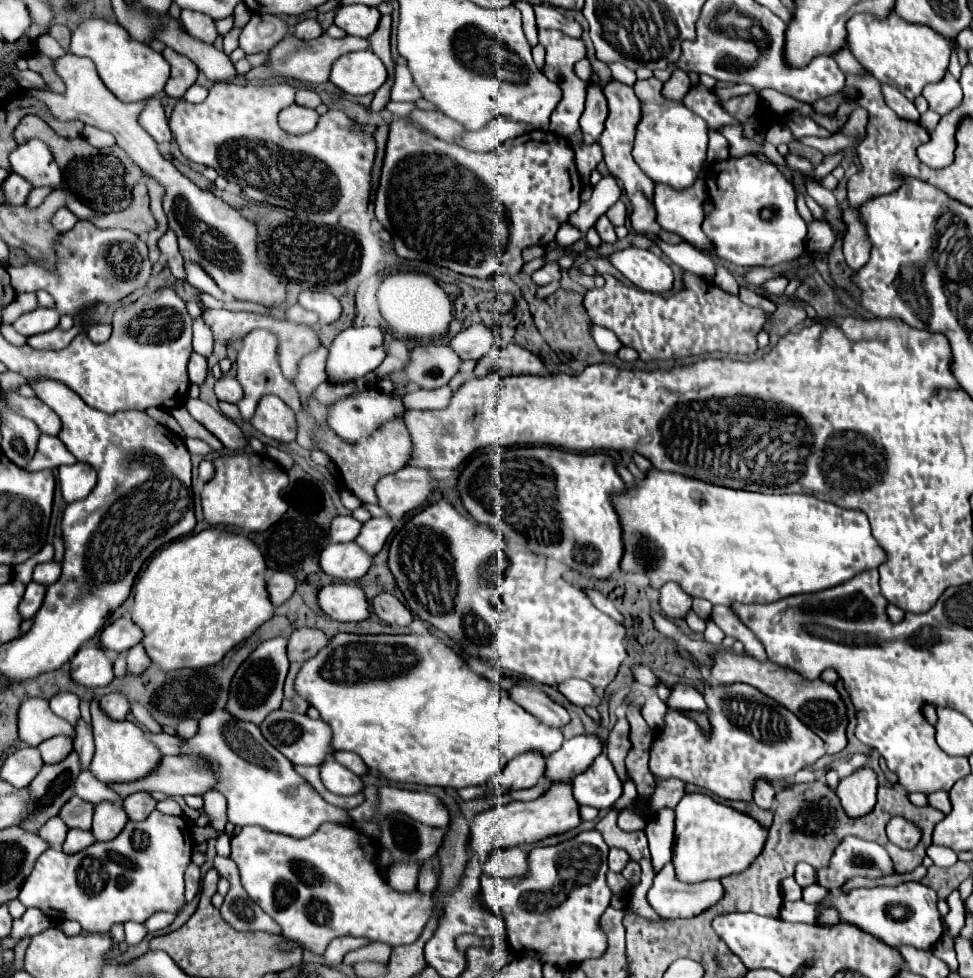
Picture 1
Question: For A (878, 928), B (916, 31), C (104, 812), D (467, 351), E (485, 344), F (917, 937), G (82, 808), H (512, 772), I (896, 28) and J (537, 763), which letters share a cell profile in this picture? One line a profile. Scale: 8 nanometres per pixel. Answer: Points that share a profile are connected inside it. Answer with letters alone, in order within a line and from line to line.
A F
B I
C
D E
G
H J

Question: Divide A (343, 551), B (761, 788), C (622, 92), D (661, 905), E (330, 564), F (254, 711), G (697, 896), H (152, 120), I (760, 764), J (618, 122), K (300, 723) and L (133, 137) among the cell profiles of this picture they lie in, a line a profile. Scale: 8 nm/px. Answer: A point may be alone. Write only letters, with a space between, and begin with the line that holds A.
A E
B
C J
D G
F
H
I
K
L

